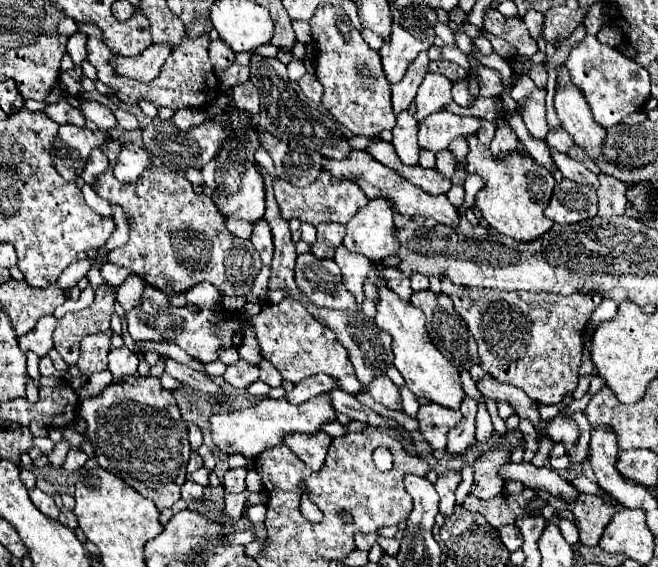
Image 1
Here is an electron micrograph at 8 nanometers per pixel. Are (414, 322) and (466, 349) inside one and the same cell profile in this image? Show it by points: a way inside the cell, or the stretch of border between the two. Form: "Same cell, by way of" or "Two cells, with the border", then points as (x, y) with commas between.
Two cells, with the border (410, 300), (414, 307), (423, 311), (426, 331), (432, 343), (459, 370)

